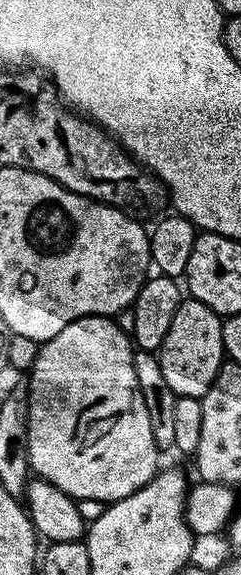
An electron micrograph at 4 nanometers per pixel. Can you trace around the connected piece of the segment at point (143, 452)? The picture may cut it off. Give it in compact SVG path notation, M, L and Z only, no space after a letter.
M112 317L80 318L67 324L67 328L59 332L59 336L55 336L49 342L40 343L37 359L31 371L33 379L29 378L27 382L29 388L29 468L36 477L55 484L55 488L59 488L64 494L70 494L75 499L86 498L108 504L131 496L131 492L139 492L139 488L146 486L159 473L159 465L157 466L159 447L155 444L155 436L151 432L151 416L147 412L145 397L143 392L139 392L139 380L135 376L133 363L134 353L135 346L130 335L122 332Z

